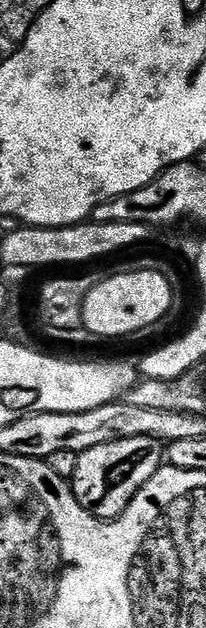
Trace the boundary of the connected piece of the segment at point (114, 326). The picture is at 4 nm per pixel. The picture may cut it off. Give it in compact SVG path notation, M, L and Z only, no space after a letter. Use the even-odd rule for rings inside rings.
M142 270L141 272L117 271L117 276L108 276L97 279L96 284L86 296L83 306L82 325L83 331L88 331L92 336L132 336L143 328L152 328L172 308L172 283L173 281L162 275L161 272Z

